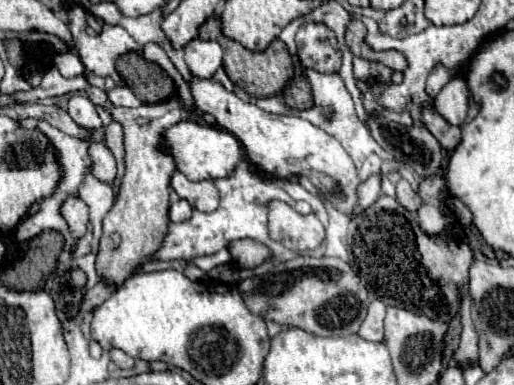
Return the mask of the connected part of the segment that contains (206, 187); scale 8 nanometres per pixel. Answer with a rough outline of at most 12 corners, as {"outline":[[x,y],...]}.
{"outline":[[176,171],[170,185],[194,209],[220,205],[214,181],[192,183]]}

